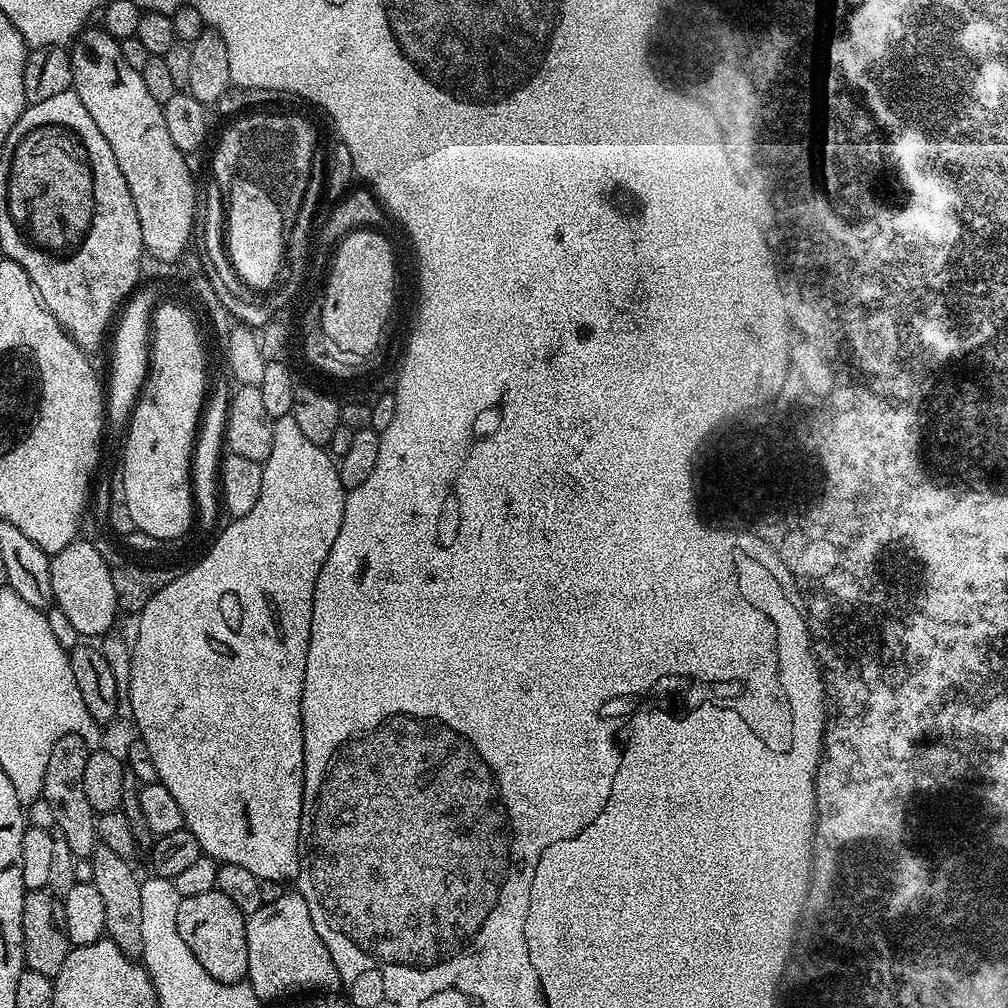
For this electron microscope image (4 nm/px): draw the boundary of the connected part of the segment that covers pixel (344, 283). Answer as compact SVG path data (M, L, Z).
M357 230L348 233L335 246L340 252L340 261L332 271L332 288L323 311L326 331L332 332L332 340L336 340L340 348L368 352L380 336L380 324L384 324L384 316L388 314L388 300L398 296L396 256L385 236L383 231L368 236Z

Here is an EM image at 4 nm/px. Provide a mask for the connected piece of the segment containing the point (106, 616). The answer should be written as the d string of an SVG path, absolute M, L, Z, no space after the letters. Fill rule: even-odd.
M83 538L67 544L61 552L51 557L51 561L50 586L55 607L60 608L66 618L70 618L74 630L78 630L81 637L103 637L118 615L117 596L111 578L113 565L107 564L103 554Z

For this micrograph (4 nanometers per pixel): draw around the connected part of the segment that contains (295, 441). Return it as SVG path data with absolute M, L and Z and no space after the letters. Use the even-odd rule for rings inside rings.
M291 414L275 417L272 426L270 458L263 463L262 494L250 514L235 517L220 532L220 537L212 544L212 549L193 568L184 568L180 576L163 586L138 613L136 641L131 641L132 665L130 666L130 690L127 700L132 707L131 723L136 723L139 739L144 741L146 750L154 762L154 770L159 784L166 786L178 802L178 810L184 815L184 827L198 838L200 851L220 864L246 866L250 874L259 880L295 881L300 875L300 819L304 805L304 727L302 726L302 690L306 678L306 654L310 642L312 607L318 582L318 570L342 530L344 517L344 497L346 489L340 481L337 461L321 445L310 442L306 434L294 422Z

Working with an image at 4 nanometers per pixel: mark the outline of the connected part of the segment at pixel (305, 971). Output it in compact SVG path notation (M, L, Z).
M285 890L282 898L264 904L252 916L247 917L246 946L248 947L247 983L251 984L254 994L259 1000L271 1002L287 992L292 994L316 994L319 988L332 988L340 984L340 975L334 966L334 958L330 950L326 950L326 942L318 938L318 930L314 930L314 922L310 918L310 906L299 891Z

